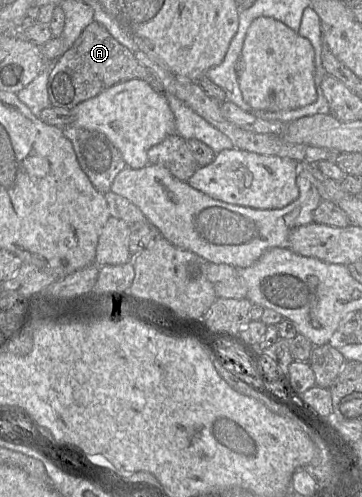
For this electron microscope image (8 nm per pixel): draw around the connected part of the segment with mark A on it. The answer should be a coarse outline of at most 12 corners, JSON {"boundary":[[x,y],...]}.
{"boundary":[[93,20],[50,72],[53,107],[73,109],[132,79],[165,93]]}

